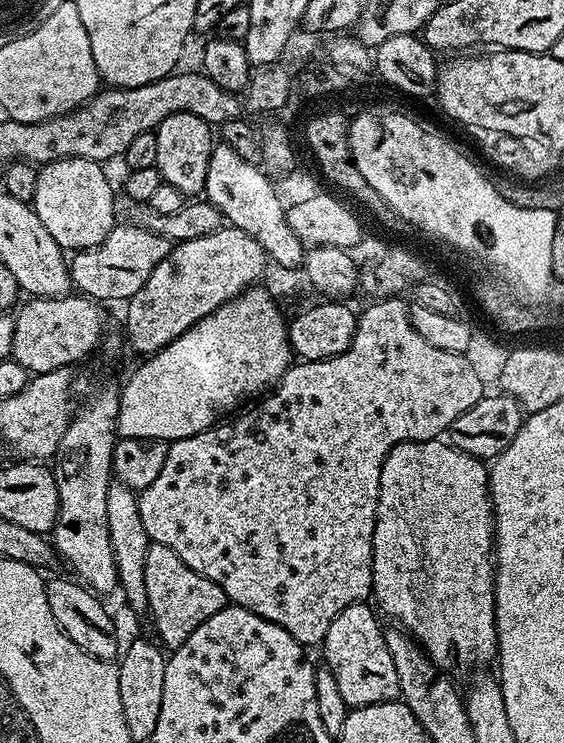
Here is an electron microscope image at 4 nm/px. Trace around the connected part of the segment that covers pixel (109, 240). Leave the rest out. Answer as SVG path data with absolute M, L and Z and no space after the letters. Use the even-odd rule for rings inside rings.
M117 223L97 248L84 248L71 257L71 287L96 302L127 302L134 294L138 294L138 290L142 290L142 286L146 286L146 278L154 274L154 266L158 266L158 262L162 262L162 258L166 258L173 247L173 241L162 238L157 232L139 228L136 224Z

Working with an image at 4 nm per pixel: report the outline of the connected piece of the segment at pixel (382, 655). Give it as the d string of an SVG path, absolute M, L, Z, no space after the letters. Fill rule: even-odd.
M368 602L346 606L346 610L330 622L330 630L326 630L322 641L323 663L338 681L338 690L342 698L346 698L349 709L400 700L398 670L394 670L394 658L386 646L381 617L374 608L372 613L371 607L373 605Z

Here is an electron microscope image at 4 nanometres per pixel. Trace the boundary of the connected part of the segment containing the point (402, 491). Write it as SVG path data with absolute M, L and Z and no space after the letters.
M437 438L435 440L411 440L410 442L402 442L398 446L394 446L386 454L386 458L382 462L382 478L380 479L380 489L378 490L378 510L376 511L376 525L374 526L374 538L372 539L372 596L375 603L380 603L379 611L385 617L389 616L389 621L395 622L399 627L403 628L421 648L424 649L437 668L441 670L452 670L457 664L460 668L476 668L479 664L484 664L488 659L497 655L496 651L496 570L494 567L494 541L496 539L496 516L492 513L492 496L488 493L488 474L489 469L486 467L485 461L470 454L463 453L462 450L456 448L449 442Z

